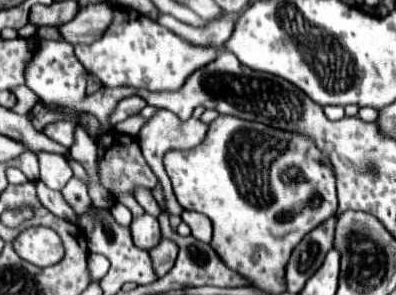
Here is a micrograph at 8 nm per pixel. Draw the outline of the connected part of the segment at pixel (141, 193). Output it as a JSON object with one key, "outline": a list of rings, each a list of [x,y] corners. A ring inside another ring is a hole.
{"outline":[[[134,188],[134,198],[138,200],[138,204],[140,204],[148,214],[152,214],[152,216],[158,216],[158,214],[160,214],[160,206],[158,206],[158,202],[154,200],[152,190],[148,190],[148,188]]]}

